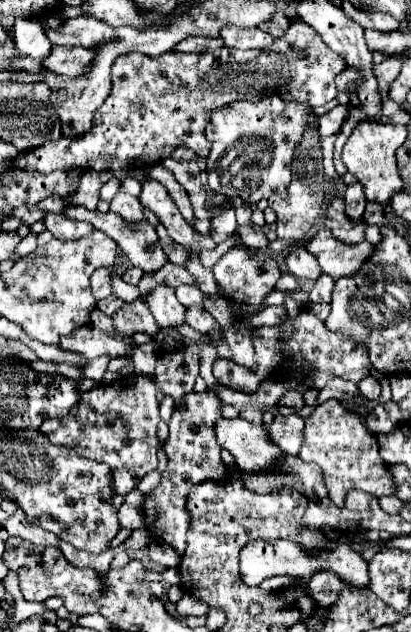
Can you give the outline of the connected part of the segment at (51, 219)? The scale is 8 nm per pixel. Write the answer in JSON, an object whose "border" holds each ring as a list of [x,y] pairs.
{"border":[[[51,212],[45,214],[43,222],[45,222],[47,230],[59,240],[77,240],[93,230],[93,226],[87,222],[71,222],[63,214],[51,214]]]}

